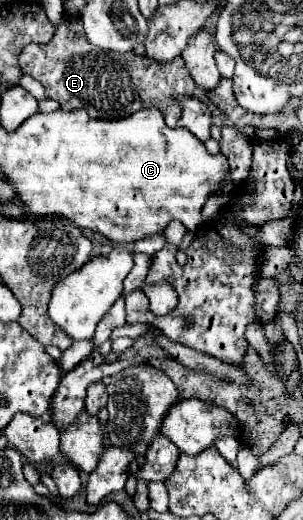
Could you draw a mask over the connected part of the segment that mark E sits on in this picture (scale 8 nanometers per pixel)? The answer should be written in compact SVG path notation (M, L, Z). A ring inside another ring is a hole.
M65 16L65 22L57 26L55 36L47 44L33 44L25 46L21 56L19 56L19 66L23 68L23 74L33 76L45 86L47 98L53 98L61 104L63 110L75 110L75 108L85 108L87 114L93 118L107 118L107 120L117 120L135 114L141 108L157 108L163 112L165 122L175 128L179 118L181 118L181 106L179 106L179 96L193 94L195 82L185 70L185 64L181 58L175 58L173 62L157 62L145 54L115 54L109 50L99 50L91 46L83 34L83 24L77 16Z

